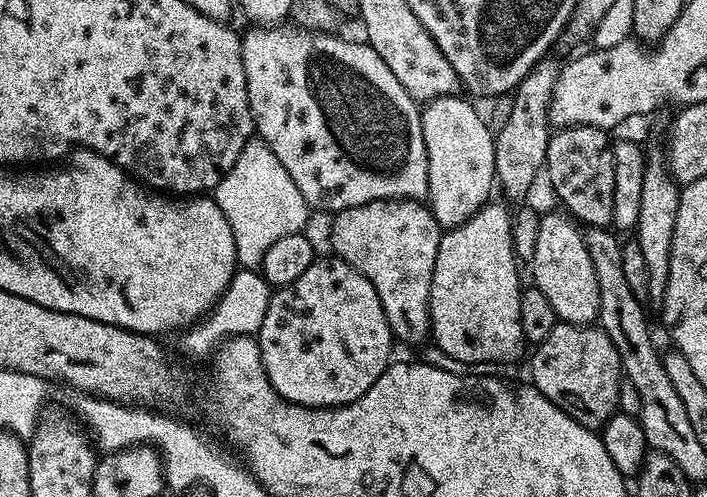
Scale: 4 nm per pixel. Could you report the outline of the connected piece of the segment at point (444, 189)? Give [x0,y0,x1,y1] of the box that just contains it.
[420,95,496,229]

